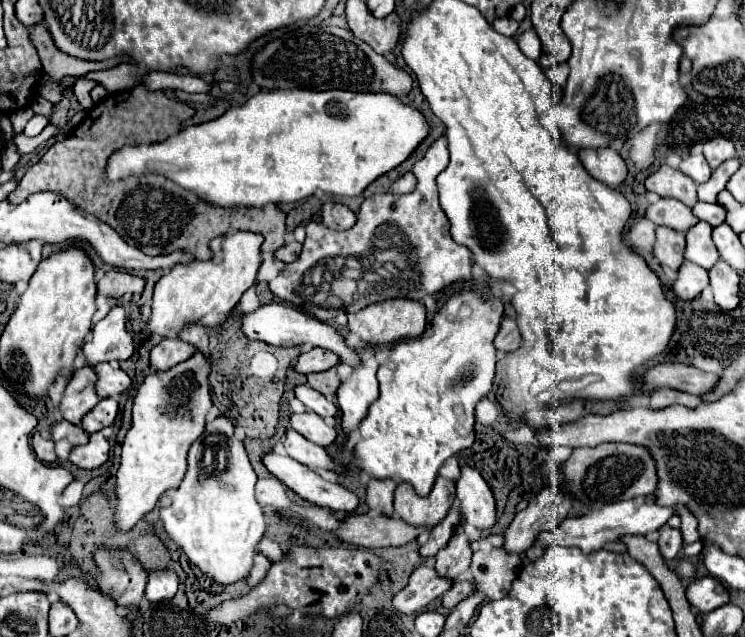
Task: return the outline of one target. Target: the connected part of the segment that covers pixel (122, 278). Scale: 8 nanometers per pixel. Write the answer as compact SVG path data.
M109 270L99 282L97 282L101 296L121 298L123 294L141 294L145 288L145 278L123 272L123 270Z

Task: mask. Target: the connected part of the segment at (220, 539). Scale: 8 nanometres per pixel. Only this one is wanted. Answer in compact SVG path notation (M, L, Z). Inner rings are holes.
M217 416L215 420L207 422L203 438L193 442L183 482L165 492L165 496L171 500L169 506L161 508L161 520L167 534L179 544L195 566L223 586L249 576L255 546L267 528L263 510L255 500L255 482L257 474L251 468L243 440L235 438L235 424L225 416ZM207 446L227 446L227 466L223 472L205 472L201 462Z

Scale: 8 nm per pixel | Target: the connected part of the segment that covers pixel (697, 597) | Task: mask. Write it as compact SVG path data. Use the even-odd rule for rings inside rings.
M713 576L697 578L693 584L687 586L685 592L687 592L687 600L691 602L691 606L695 606L703 614L729 602L729 590Z

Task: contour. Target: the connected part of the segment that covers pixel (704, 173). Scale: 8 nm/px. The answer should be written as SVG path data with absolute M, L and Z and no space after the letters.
M701 152L689 154L689 156L681 162L679 170L681 170L683 174L687 174L689 178L693 178L697 184L703 184L703 182L707 182L707 180L711 178L711 168L709 168L709 164L707 164L707 160L703 158Z

